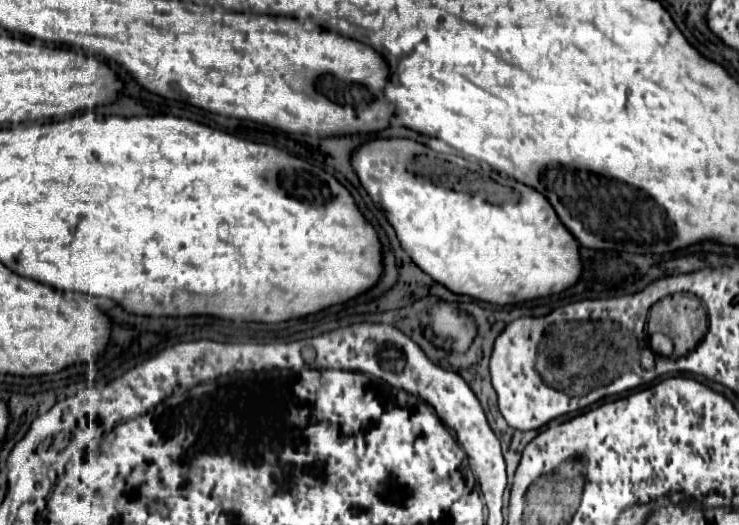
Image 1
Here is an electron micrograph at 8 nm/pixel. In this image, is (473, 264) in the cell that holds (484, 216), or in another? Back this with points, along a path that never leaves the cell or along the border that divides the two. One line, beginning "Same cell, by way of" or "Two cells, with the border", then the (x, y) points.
Same cell, by way of (478, 264)

